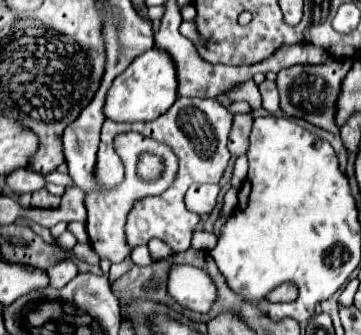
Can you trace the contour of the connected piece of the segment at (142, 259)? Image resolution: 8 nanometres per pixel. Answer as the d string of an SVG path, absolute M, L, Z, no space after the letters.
M136 246L136 248L132 250L130 258L132 258L132 262L134 262L134 264L138 264L138 266L152 264L152 258L150 258L150 254L148 254L148 248L146 248L146 246Z

